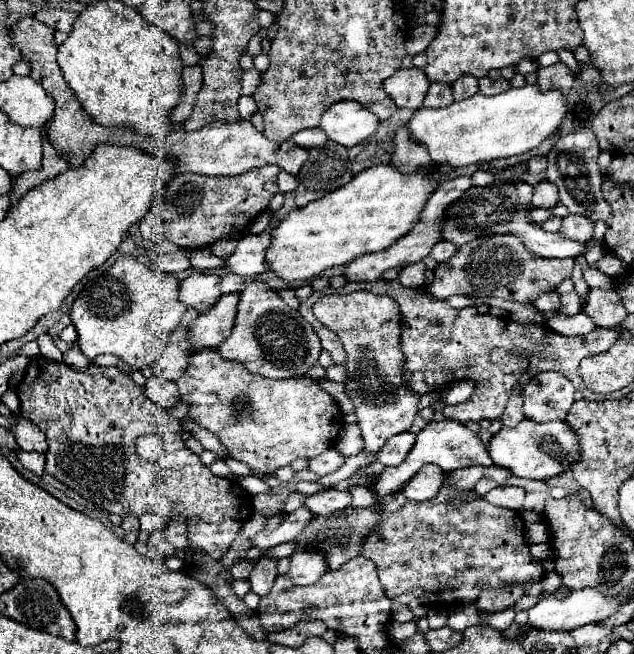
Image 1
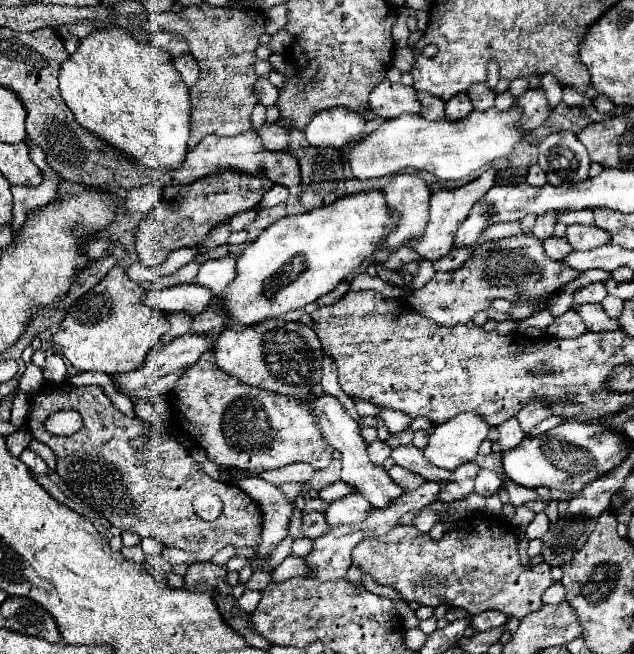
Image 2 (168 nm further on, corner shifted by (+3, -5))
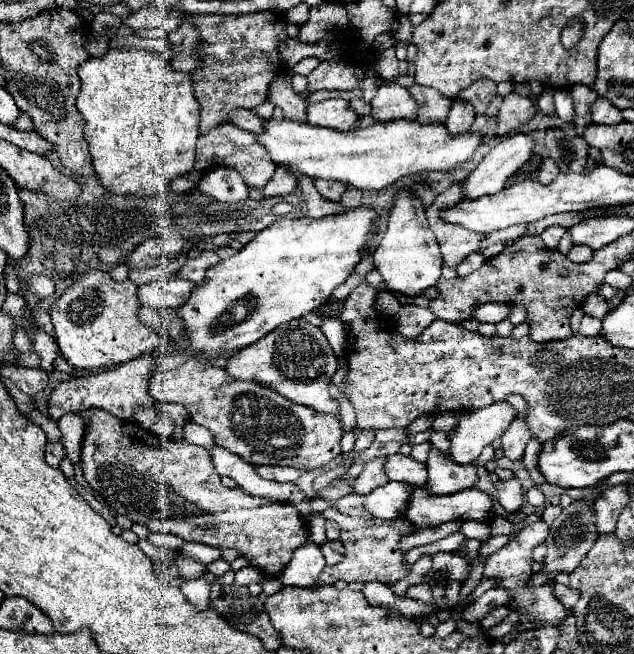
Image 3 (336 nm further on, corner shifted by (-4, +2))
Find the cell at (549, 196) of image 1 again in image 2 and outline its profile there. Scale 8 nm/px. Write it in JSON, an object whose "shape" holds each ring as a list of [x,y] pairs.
{"shape":[[[550,211],[550,213],[544,213],[540,217],[536,217],[536,225],[534,225],[534,235],[538,239],[546,239],[546,237],[552,237],[554,235],[554,223],[556,223],[556,211]]]}

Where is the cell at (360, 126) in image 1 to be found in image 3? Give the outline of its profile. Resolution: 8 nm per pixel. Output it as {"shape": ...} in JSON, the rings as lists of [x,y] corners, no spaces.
{"shape":[[[329,98],[307,108],[307,120],[315,126],[335,128],[335,130],[351,130],[357,122],[357,112],[351,108],[347,100]]]}

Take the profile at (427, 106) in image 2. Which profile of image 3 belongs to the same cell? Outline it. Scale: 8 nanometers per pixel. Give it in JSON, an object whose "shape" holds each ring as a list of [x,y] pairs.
{"shape":[[[413,84],[409,88],[409,94],[417,102],[417,122],[419,124],[443,124],[449,110],[451,110],[451,100],[445,96],[439,96],[435,88],[423,88],[419,84]]]}

